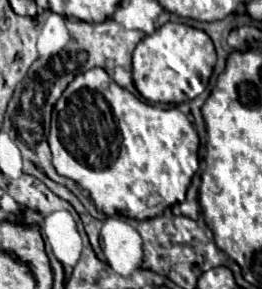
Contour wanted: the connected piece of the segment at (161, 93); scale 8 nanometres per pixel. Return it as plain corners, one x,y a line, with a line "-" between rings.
167,22
151,36
145,36
133,52
133,82
147,102
183,104
199,96
217,62
211,38
193,26

